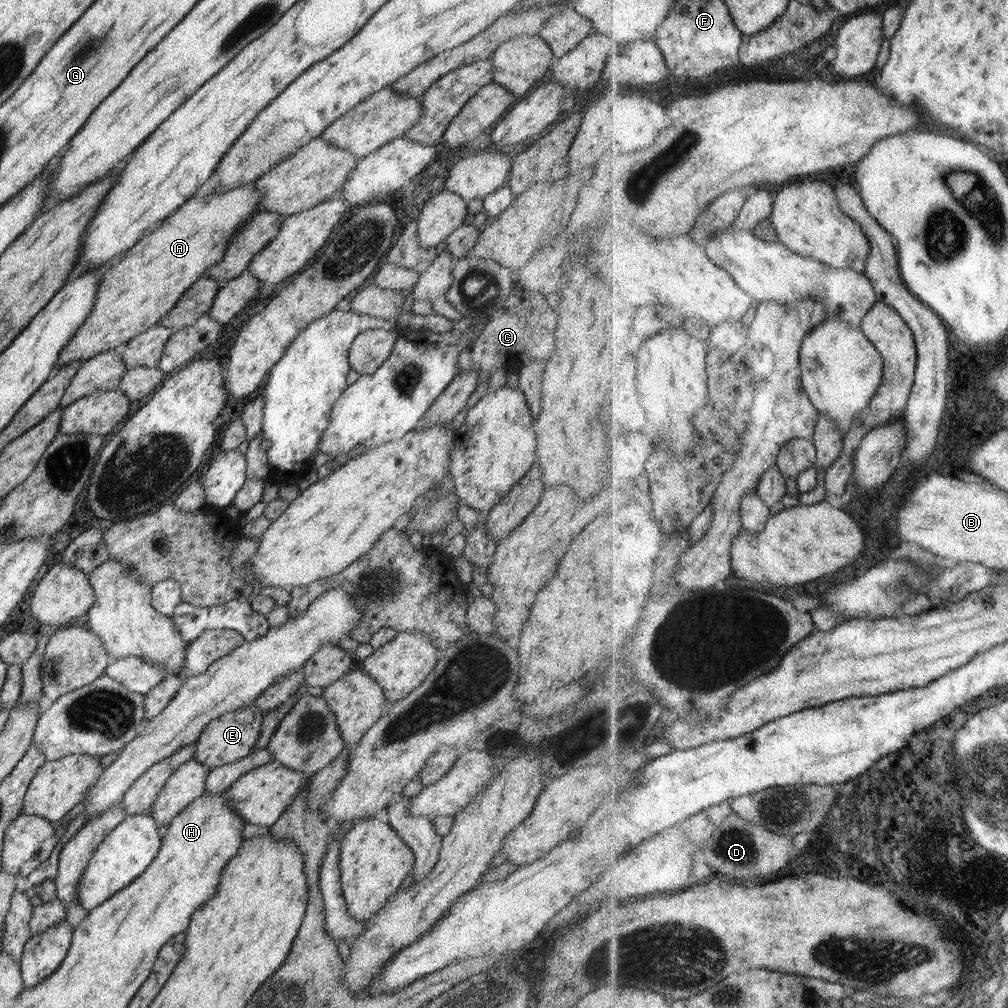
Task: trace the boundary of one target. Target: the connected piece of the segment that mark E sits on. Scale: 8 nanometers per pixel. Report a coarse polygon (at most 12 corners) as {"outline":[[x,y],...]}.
{"outline":[[256,705],[211,720],[193,758],[209,770],[246,758],[261,733]]}

